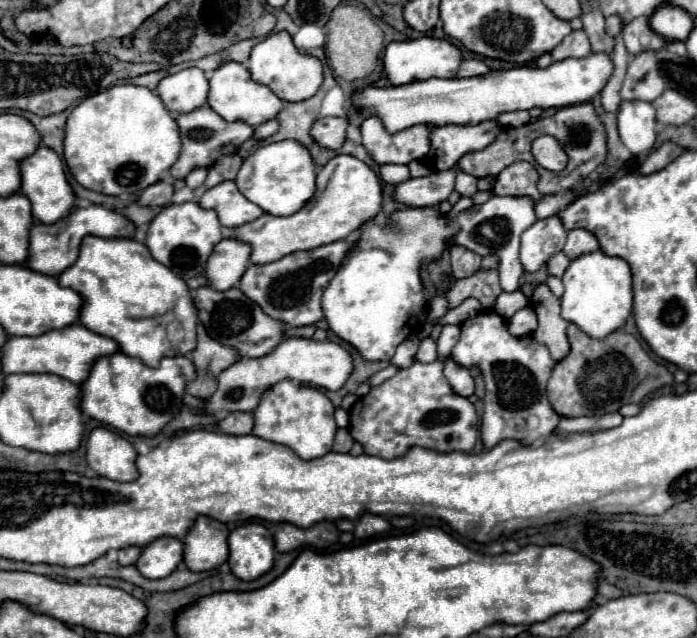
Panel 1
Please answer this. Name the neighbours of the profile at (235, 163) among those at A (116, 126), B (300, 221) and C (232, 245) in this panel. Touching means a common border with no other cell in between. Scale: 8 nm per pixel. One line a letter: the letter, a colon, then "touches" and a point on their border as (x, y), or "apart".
A: apart
B: apart
C: apart

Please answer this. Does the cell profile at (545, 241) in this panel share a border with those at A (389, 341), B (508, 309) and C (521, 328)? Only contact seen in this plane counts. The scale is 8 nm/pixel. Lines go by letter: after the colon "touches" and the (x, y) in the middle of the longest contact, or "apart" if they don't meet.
A: touches (519, 244)
B: apart
C: apart

